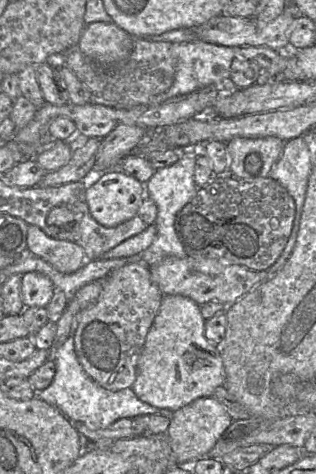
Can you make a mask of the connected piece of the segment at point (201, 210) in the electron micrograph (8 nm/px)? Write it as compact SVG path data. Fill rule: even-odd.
M218 175L217 177L213 177L207 185L198 188L195 197L188 204L186 204L177 214L175 228L176 233L181 243L183 244L186 254L188 256L205 257L216 259L228 264L243 265L246 268L254 271L267 271L280 257L288 242L289 236L293 228L295 213L296 207L294 199L280 183L270 177L257 178L253 180L243 180L236 178L233 175Z

